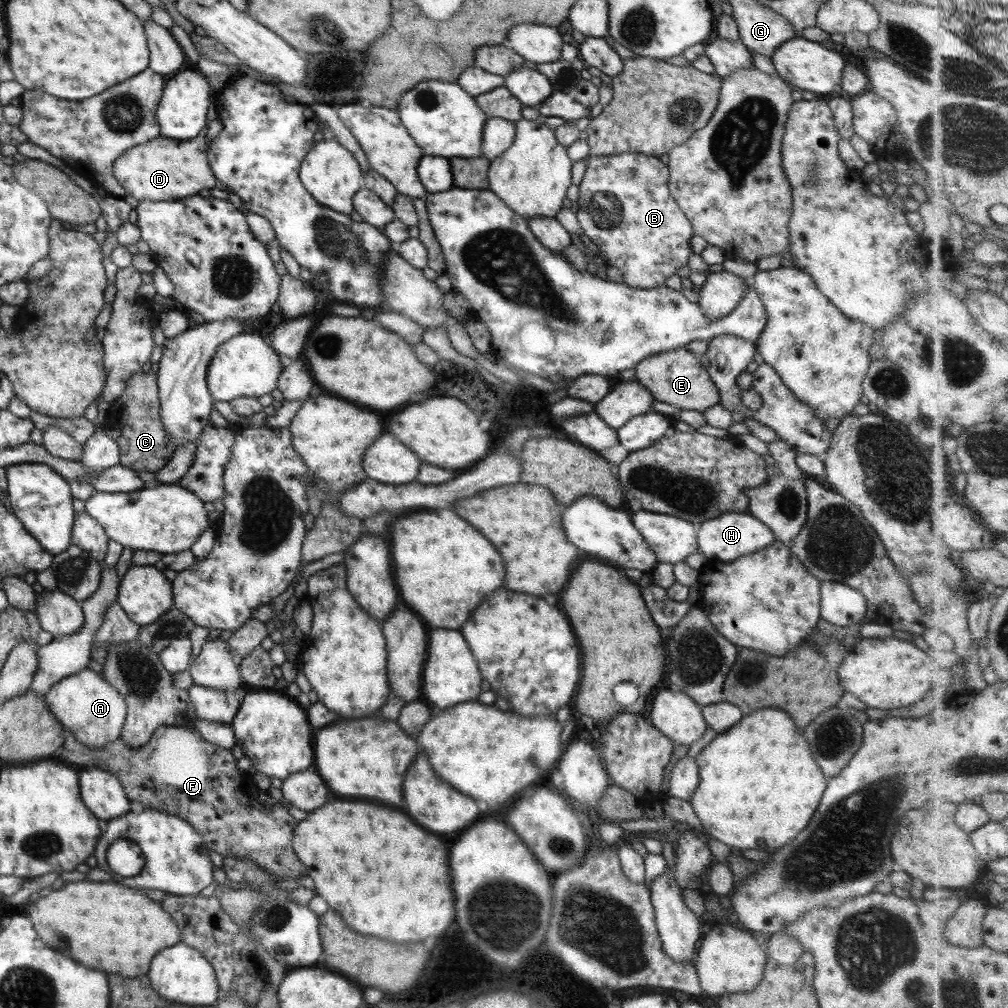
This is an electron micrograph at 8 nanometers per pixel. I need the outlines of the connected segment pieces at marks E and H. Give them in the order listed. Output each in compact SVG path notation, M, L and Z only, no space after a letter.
M686 347L646 356L634 366L634 376L634 380L644 386L655 401L666 402L679 410L703 412L718 403L716 386L711 382L705 367L700 365Z
M723 513L719 518L707 520L701 526L696 526L696 530L698 553L706 559L715 559L721 562L731 562L735 558L753 554L775 542L769 528L747 513Z

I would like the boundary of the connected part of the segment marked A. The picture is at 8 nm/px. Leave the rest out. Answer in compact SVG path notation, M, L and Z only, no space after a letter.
M88 668L81 669L71 676L60 678L43 697L57 722L86 747L107 746L119 738L126 717L126 704L123 696L101 674Z

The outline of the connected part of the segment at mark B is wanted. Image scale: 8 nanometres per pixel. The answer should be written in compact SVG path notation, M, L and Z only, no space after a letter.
M625 152L611 156L592 156L586 159L585 173L578 184L578 210L576 219L583 234L599 248L606 266L615 266L621 271L623 283L640 289L654 289L680 266L685 266L687 257L693 254L689 239L693 236L691 223L677 206L668 191L668 166L658 157Z

